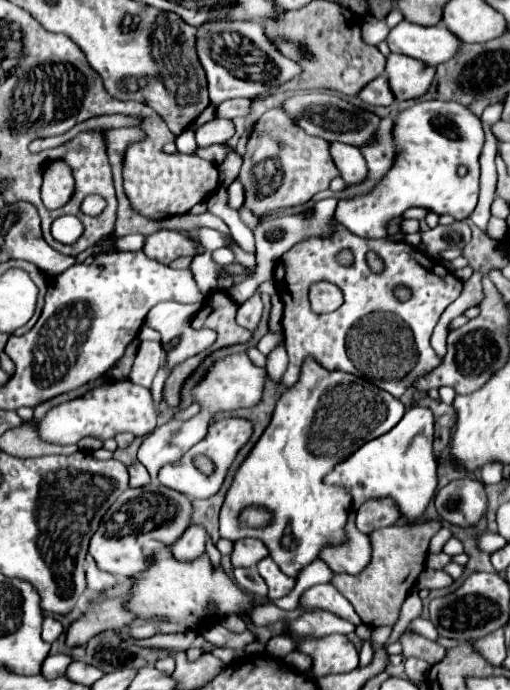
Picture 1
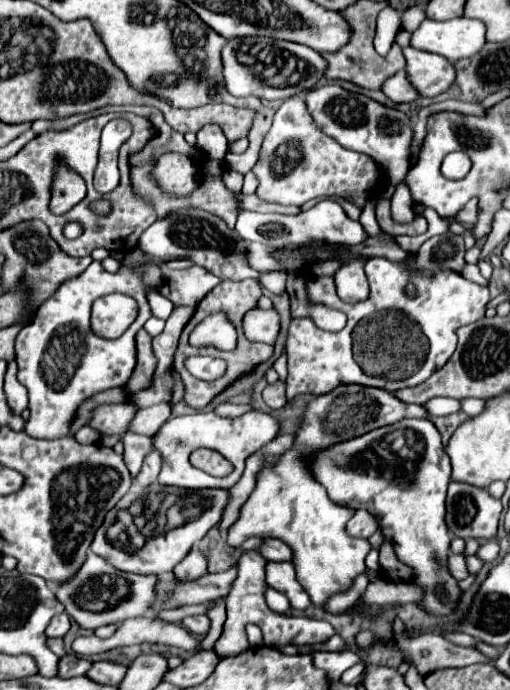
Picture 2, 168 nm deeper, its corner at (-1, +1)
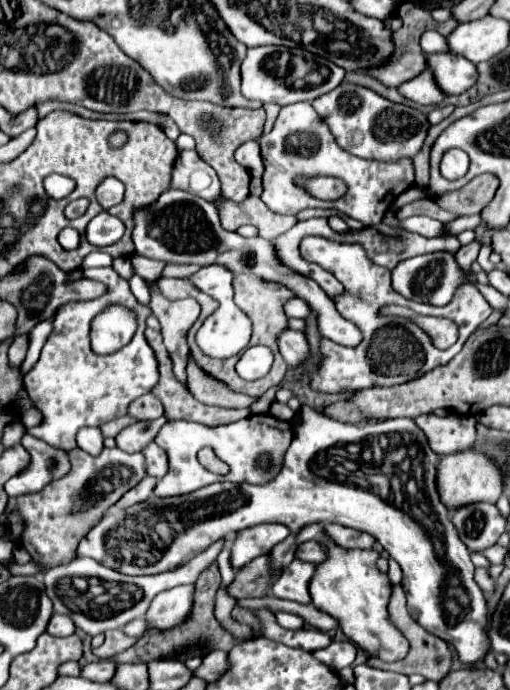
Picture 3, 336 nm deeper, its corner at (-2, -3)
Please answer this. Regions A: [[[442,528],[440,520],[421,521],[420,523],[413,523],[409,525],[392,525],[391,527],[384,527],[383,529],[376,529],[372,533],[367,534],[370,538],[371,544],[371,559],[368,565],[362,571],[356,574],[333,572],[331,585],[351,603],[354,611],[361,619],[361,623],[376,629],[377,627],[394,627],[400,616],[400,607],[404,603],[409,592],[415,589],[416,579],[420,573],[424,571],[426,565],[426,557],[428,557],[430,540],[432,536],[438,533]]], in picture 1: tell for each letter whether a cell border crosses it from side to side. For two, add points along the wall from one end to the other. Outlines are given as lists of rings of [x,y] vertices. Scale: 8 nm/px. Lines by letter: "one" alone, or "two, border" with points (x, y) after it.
A: one

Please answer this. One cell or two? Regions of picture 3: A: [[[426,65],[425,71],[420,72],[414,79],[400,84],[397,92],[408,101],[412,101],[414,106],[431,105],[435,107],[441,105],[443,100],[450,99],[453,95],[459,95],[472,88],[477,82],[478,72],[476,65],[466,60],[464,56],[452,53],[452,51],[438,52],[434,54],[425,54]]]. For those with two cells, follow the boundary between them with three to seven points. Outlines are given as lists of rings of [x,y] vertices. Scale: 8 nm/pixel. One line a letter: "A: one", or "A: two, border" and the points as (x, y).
A: two, border (427, 67), (427, 70), (433, 76), (433, 80), (447, 98)

